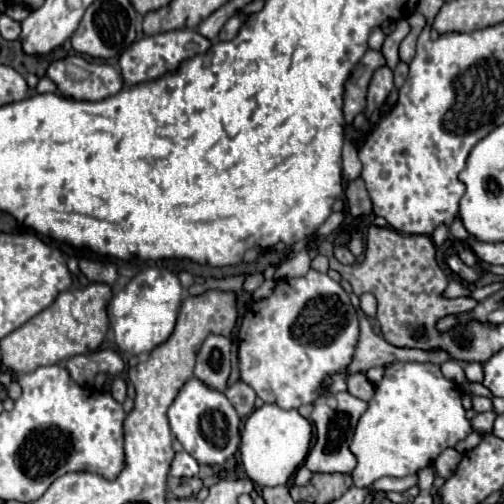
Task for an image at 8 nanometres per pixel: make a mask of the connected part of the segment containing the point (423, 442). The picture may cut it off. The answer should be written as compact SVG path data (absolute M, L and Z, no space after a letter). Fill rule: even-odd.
M395 361L385 367L381 381L375 383L369 409L357 423L351 441L351 451L357 457L353 483L355 487L367 487L387 475L413 475L431 465L443 449L463 441L469 433L473 433L473 427L461 405L461 387L445 379L439 365Z

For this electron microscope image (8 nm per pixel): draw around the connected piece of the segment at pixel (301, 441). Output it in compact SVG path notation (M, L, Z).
M263 405L261 409L255 409L243 425L239 447L241 465L249 479L261 487L287 485L307 457L311 447L311 431L311 421L303 419L297 409L285 411L277 405Z

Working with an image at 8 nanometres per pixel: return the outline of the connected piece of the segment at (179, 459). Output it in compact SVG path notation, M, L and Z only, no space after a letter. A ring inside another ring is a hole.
M185 451L177 453L171 463L171 475L173 477L197 477L199 463Z

